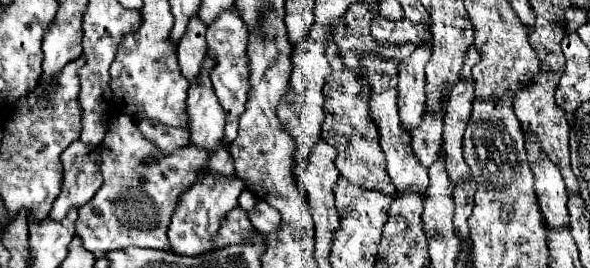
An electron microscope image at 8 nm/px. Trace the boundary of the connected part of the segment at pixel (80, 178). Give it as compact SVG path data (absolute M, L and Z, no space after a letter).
M75 140L61 156L63 182L61 194L55 198L49 212L51 220L63 220L71 208L87 204L101 186L99 172L99 146Z

